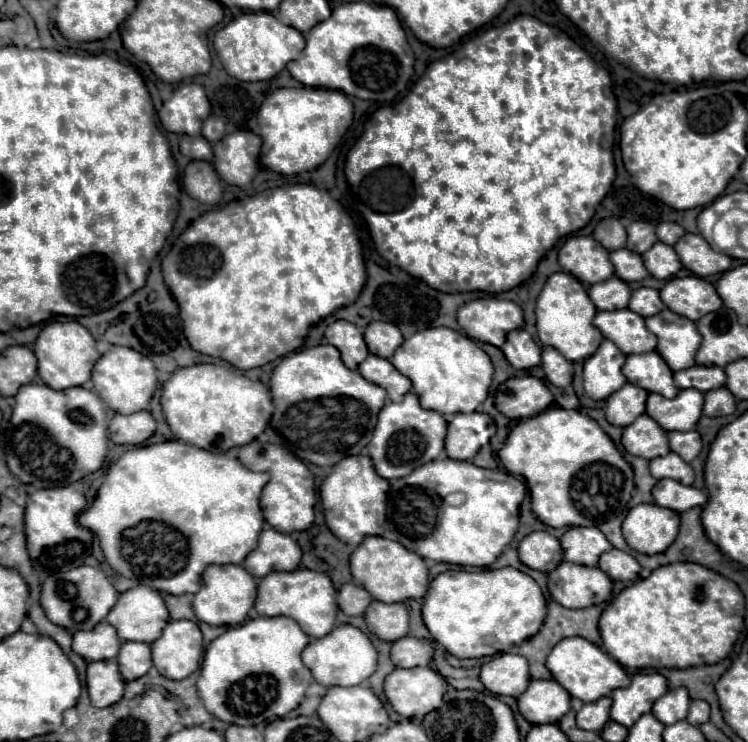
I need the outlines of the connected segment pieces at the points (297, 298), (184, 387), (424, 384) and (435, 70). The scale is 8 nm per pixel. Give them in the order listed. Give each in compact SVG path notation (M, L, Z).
M292 184L272 188L272 190L264 190L256 196L234 200L225 206L206 212L204 216L194 220L180 234L180 238L172 246L170 254L166 254L166 258L162 260L162 274L164 274L166 286L170 288L174 300L178 302L182 332L186 334L190 348L200 352L200 354L208 354L208 356L226 360L240 370L264 366L266 362L272 362L280 356L286 356L292 350L298 350L304 344L304 338L306 338L310 326L328 318L334 310L350 306L358 298L358 294L360 294L362 286L366 282L366 266L364 266L364 260L362 260L362 246L356 232L354 232L352 218L348 216L348 212L342 208L342 204L338 200L334 200L326 190L320 190L313 184Z
M196 364L178 368L170 376L160 402L166 422L178 440L224 454L234 446L252 442L266 428L274 412L270 390L262 382L248 380L236 372L218 364Z
M442 326L426 328L404 340L390 362L400 374L412 380L412 390L418 394L420 406L426 410L438 410L440 414L474 412L486 400L494 374L492 362L482 348L478 348L468 336Z
M516 16L514 20L498 27L489 27L466 40L456 52L432 62L424 76L412 90L394 106L378 108L366 120L362 138L350 148L346 158L346 178L352 192L360 200L360 212L370 228L376 250L390 264L406 270L414 278L424 280L430 288L440 292L504 292L520 282L528 280L540 258L564 236L582 230L596 212L606 192L615 179L615 164L612 154L614 130L616 128L617 103L612 94L610 74L598 66L568 34L556 26L540 22L534 16Z

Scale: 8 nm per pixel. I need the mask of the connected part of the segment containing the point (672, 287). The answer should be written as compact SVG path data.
M698 276L670 278L660 290L660 298L670 310L692 322L722 308L716 288Z

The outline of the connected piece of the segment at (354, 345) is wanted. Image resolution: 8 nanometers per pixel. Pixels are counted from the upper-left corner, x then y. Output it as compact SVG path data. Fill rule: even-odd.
M336 320L326 328L326 340L328 344L336 346L342 354L342 362L350 368L350 370L358 370L360 362L368 356L368 348L366 342L362 338L362 332L346 322L346 320Z

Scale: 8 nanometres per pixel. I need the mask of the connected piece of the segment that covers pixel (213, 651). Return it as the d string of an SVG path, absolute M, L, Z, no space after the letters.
M258 616L246 620L240 626L228 628L222 636L218 636L208 644L204 654L204 662L196 686L206 710L216 718L238 726L258 726L274 720L274 716L278 718L286 716L302 702L306 688L312 684L312 674L300 658L306 644L308 644L308 636L302 632L298 622L286 616L276 616L276 618Z

